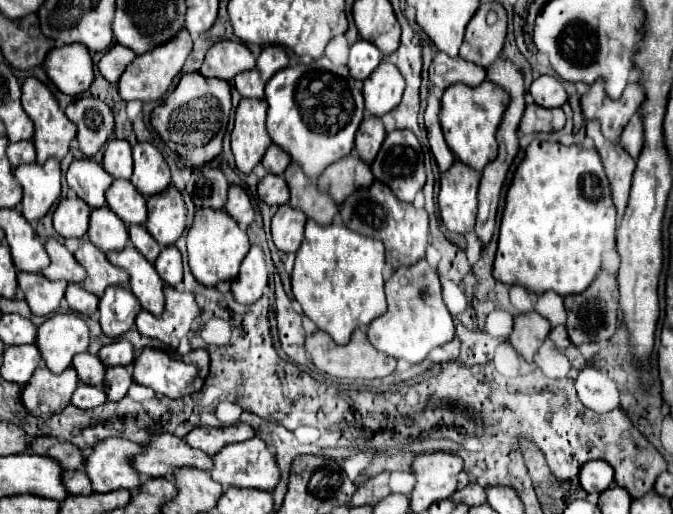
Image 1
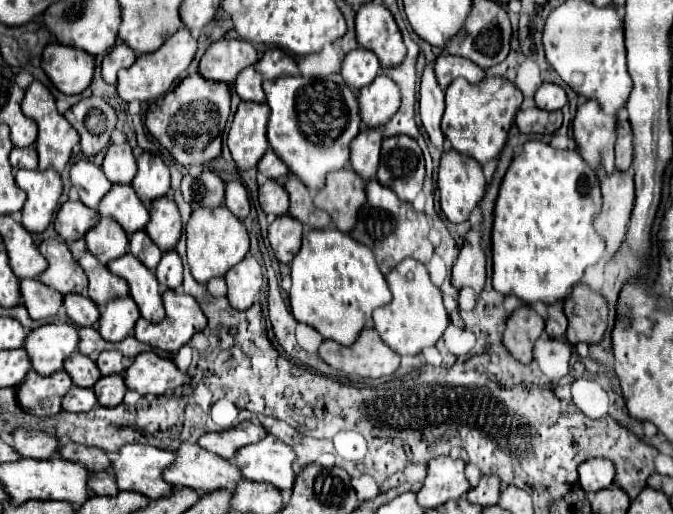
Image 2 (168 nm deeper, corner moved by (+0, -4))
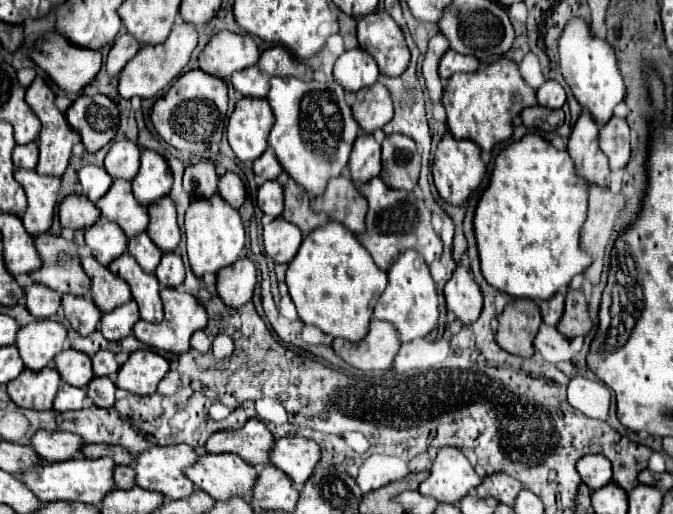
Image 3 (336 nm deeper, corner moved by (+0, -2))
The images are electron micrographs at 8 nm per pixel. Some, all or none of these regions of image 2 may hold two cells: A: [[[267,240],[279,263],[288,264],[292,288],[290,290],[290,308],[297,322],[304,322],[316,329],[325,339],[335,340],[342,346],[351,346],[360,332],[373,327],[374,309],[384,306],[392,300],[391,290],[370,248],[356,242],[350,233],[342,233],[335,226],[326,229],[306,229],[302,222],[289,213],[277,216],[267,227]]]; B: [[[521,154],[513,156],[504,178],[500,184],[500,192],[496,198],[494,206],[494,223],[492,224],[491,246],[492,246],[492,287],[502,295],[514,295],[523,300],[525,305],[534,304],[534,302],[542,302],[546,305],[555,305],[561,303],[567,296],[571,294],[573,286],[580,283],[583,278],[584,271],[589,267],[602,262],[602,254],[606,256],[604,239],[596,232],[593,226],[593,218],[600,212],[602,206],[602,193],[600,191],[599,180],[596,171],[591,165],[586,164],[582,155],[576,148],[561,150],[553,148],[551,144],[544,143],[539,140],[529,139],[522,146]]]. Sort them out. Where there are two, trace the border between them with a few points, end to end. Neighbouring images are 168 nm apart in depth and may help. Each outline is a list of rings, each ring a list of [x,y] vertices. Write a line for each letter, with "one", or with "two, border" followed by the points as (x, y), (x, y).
A: two, border (306, 229), (303, 232), (300, 247), (289, 264)
B: one

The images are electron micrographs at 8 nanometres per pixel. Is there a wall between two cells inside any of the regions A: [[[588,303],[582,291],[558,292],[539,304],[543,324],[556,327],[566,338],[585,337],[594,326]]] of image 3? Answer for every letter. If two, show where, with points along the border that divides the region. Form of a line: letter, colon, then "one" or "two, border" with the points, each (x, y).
A: two, border (564, 292), (563, 314), (555, 326)

